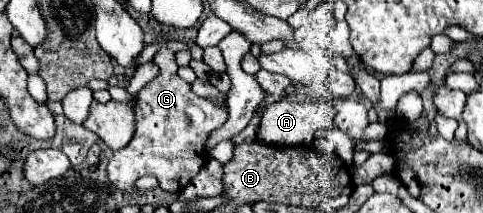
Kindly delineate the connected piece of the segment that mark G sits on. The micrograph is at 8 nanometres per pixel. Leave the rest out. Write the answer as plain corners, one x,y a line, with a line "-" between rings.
161,48
155,54
153,62
161,68
161,74
139,90
133,106
135,108
133,140
125,148
113,152
107,164
107,178
119,190
131,190
137,178
153,174
165,192
179,192
191,182
191,178
197,176
197,172
205,162
203,154
205,144
201,134
205,134
207,142
209,134
221,124
225,124
227,110
219,104
213,104
213,100
205,100
193,94
191,84
177,76
179,66
175,62
175,54
169,48

